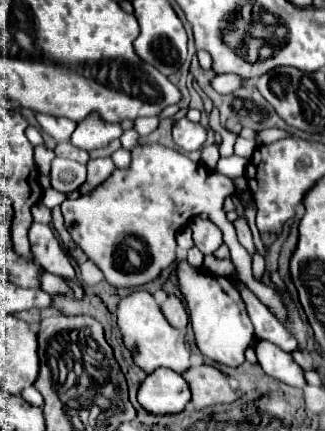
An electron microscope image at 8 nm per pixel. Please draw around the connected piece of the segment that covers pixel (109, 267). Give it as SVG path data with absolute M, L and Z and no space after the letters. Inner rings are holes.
M137 145L131 153L133 161L129 169L117 169L107 183L101 183L95 191L79 199L67 199L61 205L65 225L73 241L83 249L83 253L103 271L105 279L113 287L141 287L155 281L165 267L175 261L175 235L187 225L187 221L199 213L207 213L211 221L223 231L223 241L231 249L231 261L237 267L239 279L261 297L261 303L289 329L287 311L279 299L279 293L251 275L251 259L237 241L233 223L227 221L223 211L223 201L227 195L233 195L235 185L231 179L223 179L213 169L207 169L203 163L193 163L185 153L177 149L167 149L163 145ZM127 237L137 237L143 251L135 257L131 243L121 243Z

